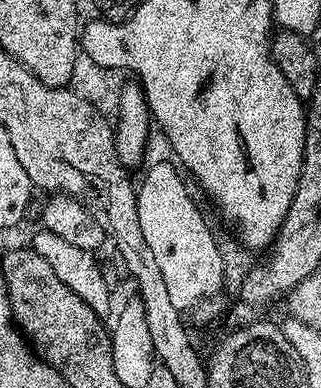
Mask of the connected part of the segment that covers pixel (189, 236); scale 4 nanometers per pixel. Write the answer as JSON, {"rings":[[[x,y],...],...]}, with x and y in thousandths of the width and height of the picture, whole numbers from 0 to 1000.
{"rings":[[[492,415],[455,446],[442,477],[427,479],[430,554],[436,595],[449,601],[449,626],[461,647],[474,647],[498,709],[511,709],[511,732],[523,740],[523,760],[623,760],[636,755],[645,771],[664,768],[692,724],[692,662],[667,634],[667,611],[642,582],[642,570],[617,544],[614,528],[592,510],[579,477],[567,469],[570,448],[551,433],[539,436],[517,415]]]}

